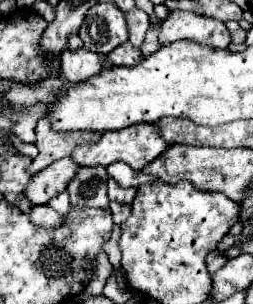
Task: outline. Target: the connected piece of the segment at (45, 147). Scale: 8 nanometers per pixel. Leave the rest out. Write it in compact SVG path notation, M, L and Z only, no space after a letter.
M47 117L37 121L35 127L37 133L37 149L39 155L33 159L33 165L27 169L29 175L35 175L37 171L45 169L47 165L51 165L57 159L69 157L71 151L81 145L81 143L93 143L101 139L101 133L91 133L91 131L79 131L79 133L55 133L47 121Z

